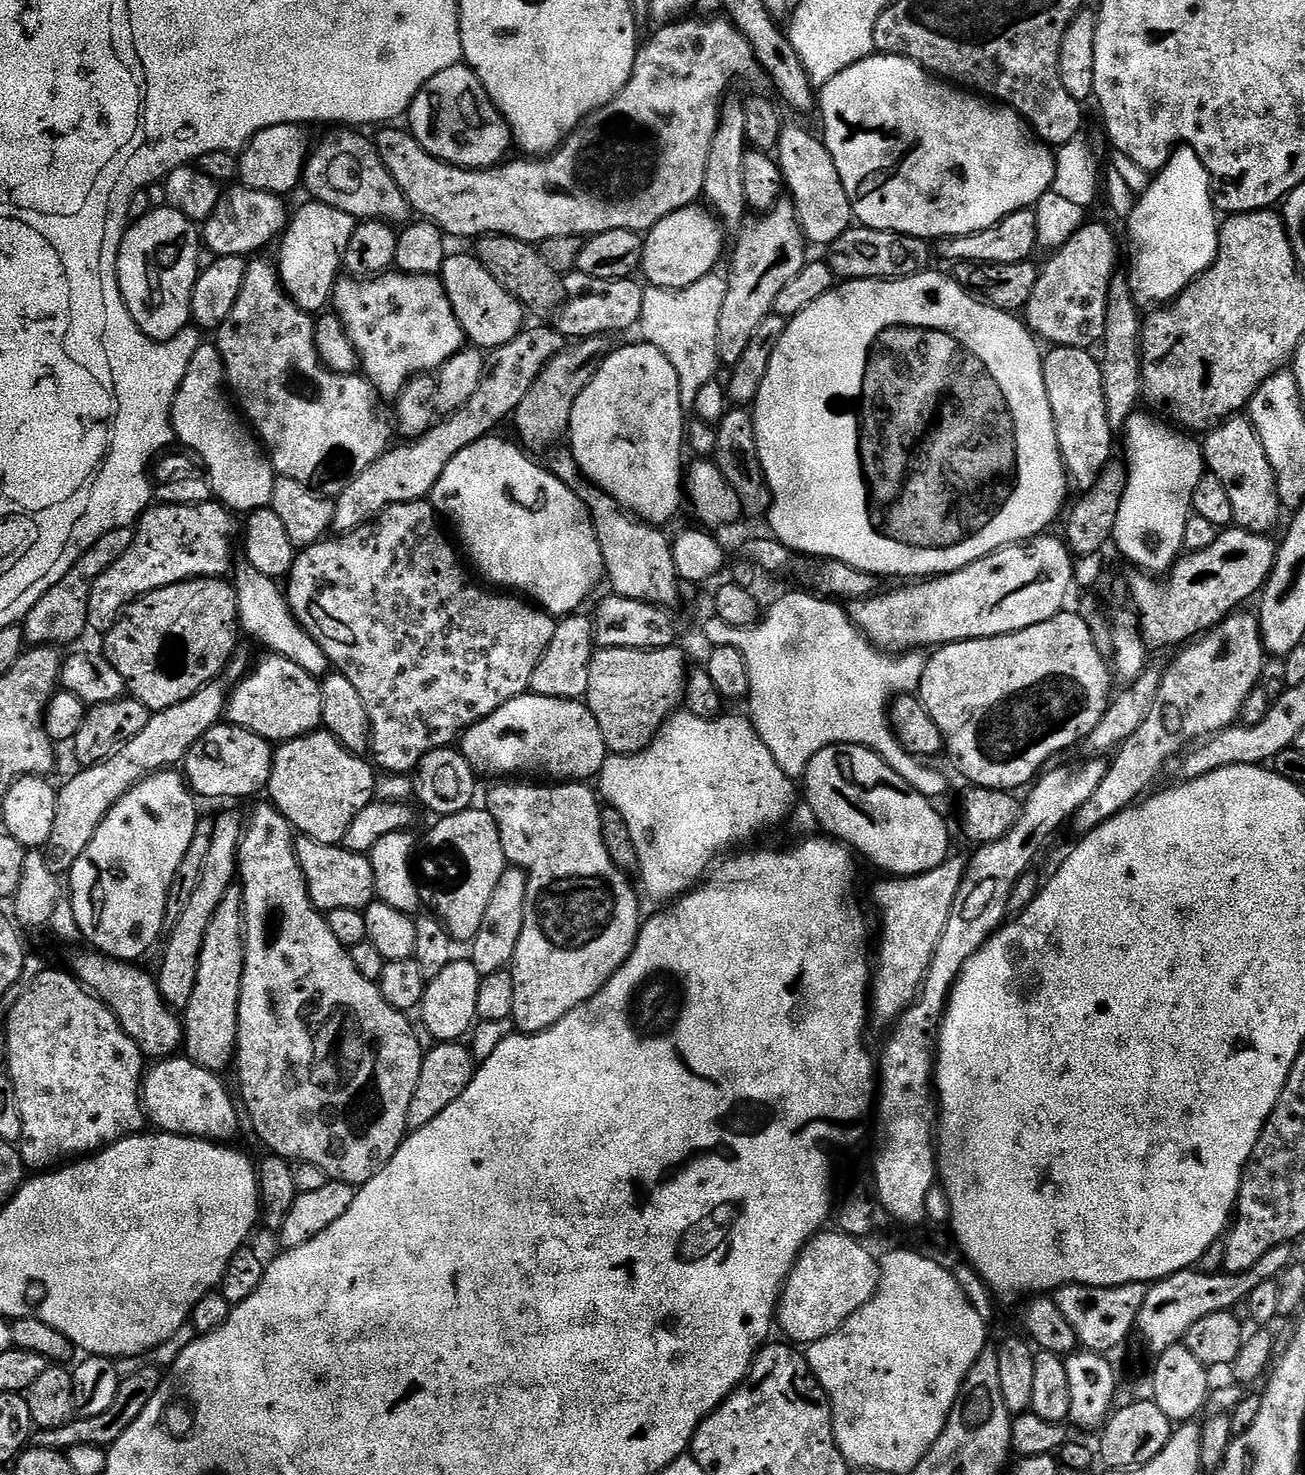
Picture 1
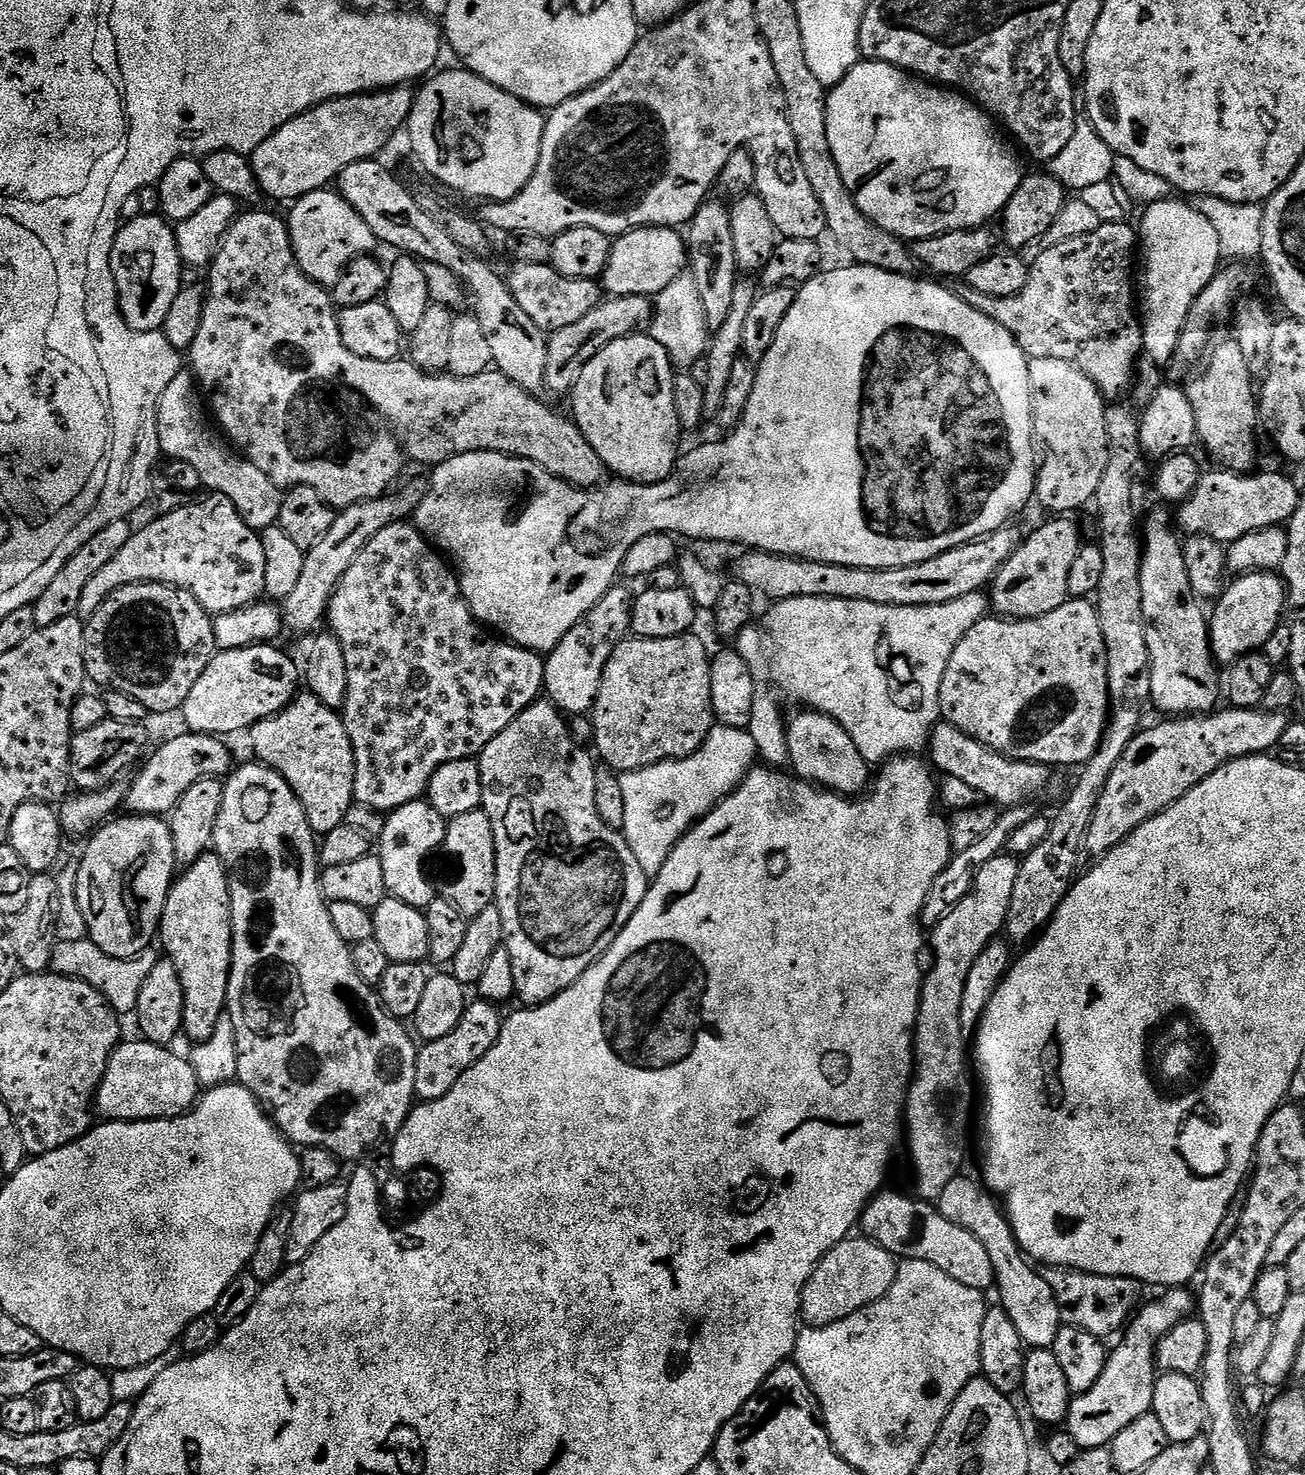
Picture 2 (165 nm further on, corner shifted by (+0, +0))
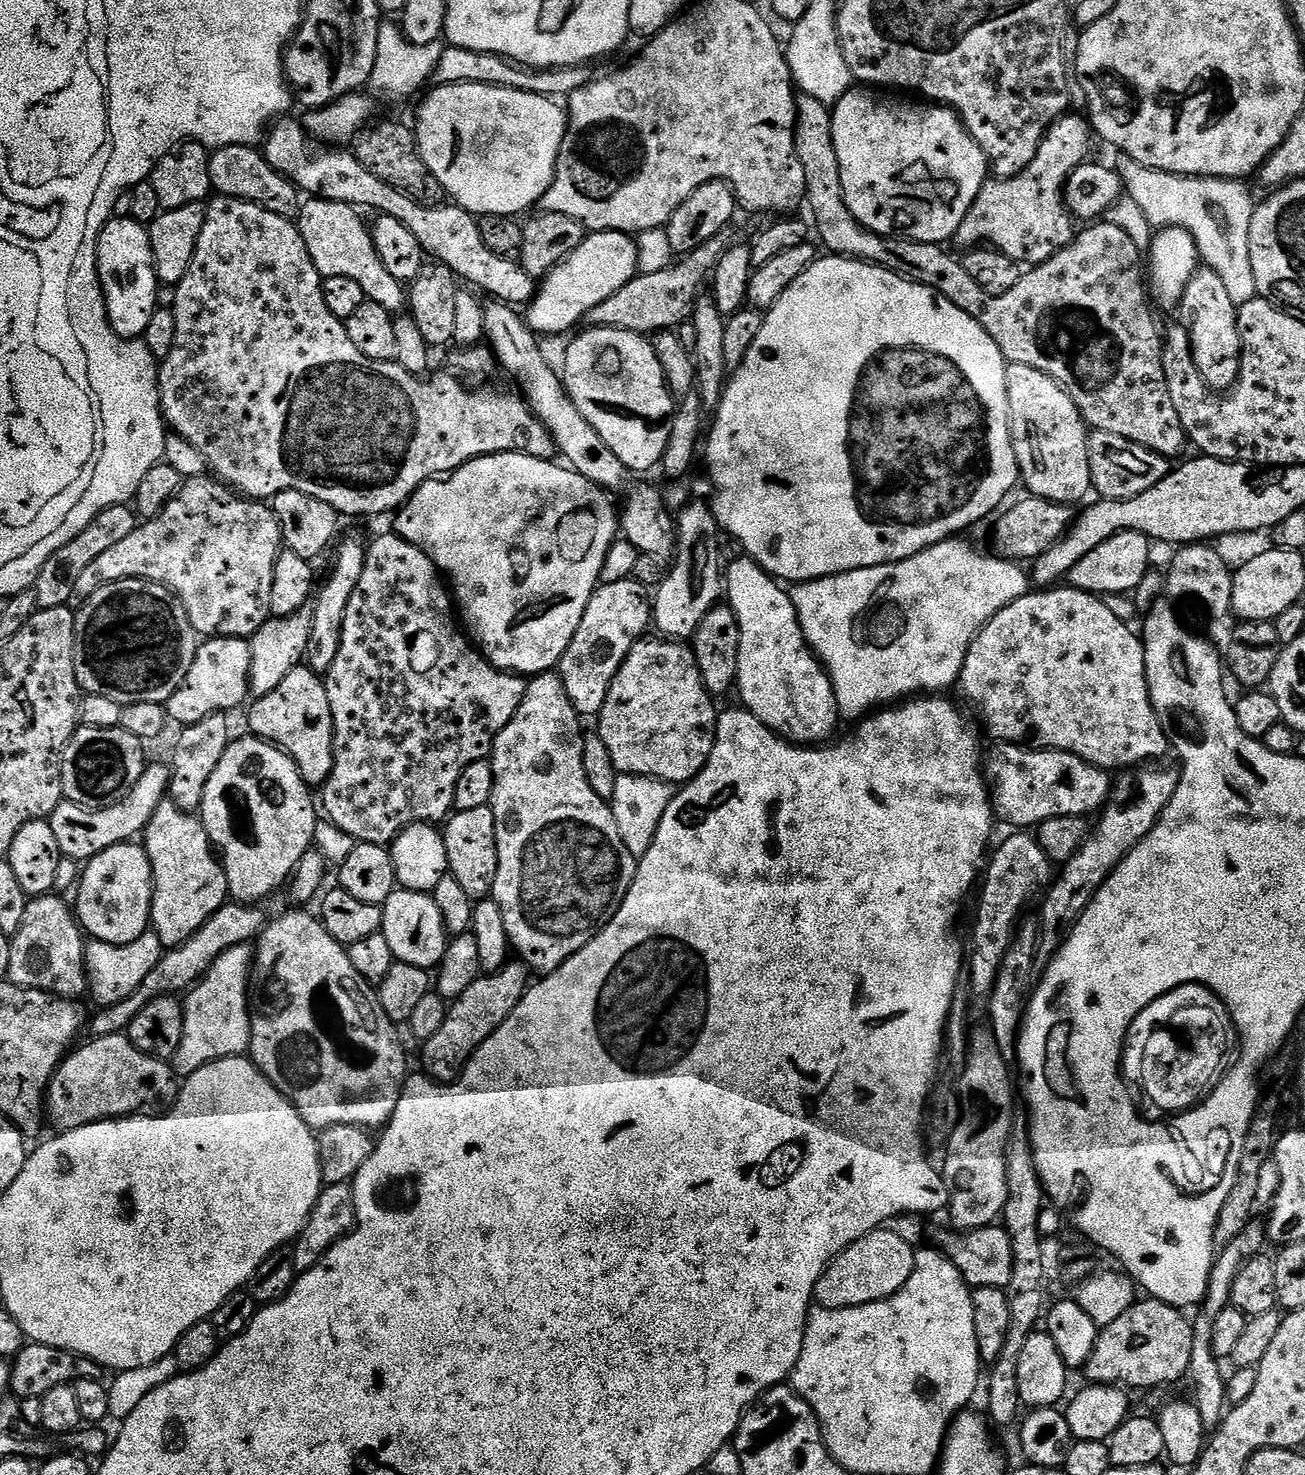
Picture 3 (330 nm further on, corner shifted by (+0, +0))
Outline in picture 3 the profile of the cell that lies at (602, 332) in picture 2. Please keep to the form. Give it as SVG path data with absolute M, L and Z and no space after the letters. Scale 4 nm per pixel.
M719 239L708 240L701 248L695 248L668 267L657 267L638 274L626 287L618 290L618 294L610 294L606 302L588 313L587 323L597 328L621 328L641 334L679 329L681 324L691 321L697 302L709 287L716 268L720 265L720 243Z

